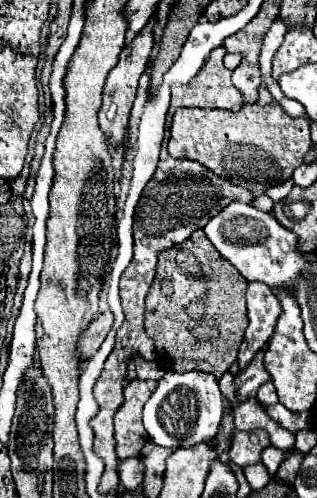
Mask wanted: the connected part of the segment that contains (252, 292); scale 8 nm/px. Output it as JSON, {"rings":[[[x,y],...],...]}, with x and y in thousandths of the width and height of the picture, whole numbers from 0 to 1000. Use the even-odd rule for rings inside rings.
{"rings":[[[792,566],[779,578],[779,627],[785,655],[773,663],[773,679],[748,715],[754,739],[773,739],[792,727],[798,711],[836,695],[886,631],[886,614],[855,578],[830,574],[823,566]]]}

